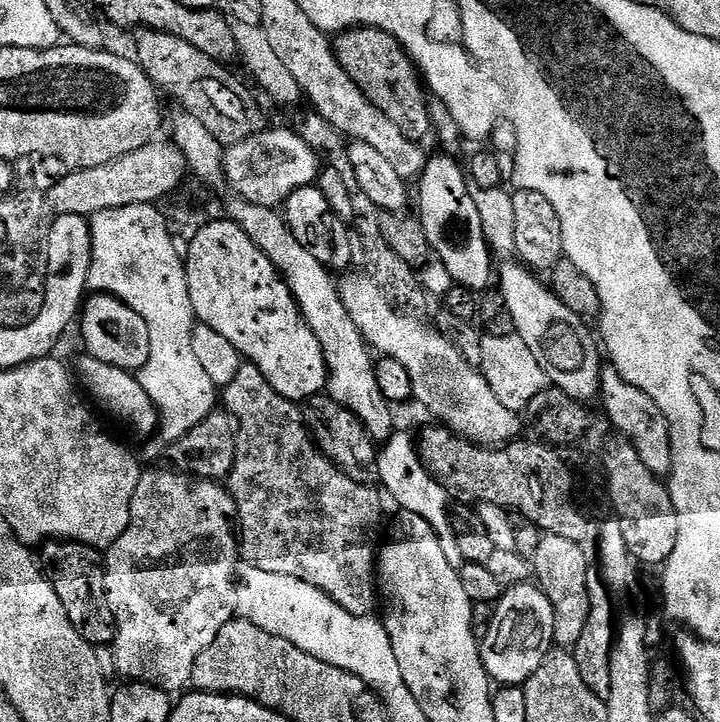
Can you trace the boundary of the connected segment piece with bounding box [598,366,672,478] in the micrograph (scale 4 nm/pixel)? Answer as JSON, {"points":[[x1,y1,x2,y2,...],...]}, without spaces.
{"points":[[608,366,600,374,600,394,598,404,604,407,604,412,608,415,608,420,613,424,615,431,619,435,630,438,634,442,634,450,638,450,638,455,642,457,642,462,649,467,656,476,664,478,672,470,672,443,670,442,670,426,654,406,654,398,650,394,642,394,638,386,630,386,622,374,618,374,615,368]]}

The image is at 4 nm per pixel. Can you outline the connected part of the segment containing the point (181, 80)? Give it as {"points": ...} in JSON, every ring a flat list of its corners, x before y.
{"points":[[144,28,136,34,134,59,141,70,165,97,173,96,183,111,198,118,220,144,240,143,265,127,264,112,252,97,253,89,248,89,234,73,227,72,221,61,202,54,202,50,190,46,190,42,163,30]]}

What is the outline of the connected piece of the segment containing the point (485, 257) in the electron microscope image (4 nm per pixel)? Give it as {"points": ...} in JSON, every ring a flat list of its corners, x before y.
{"points":[[452,156,427,157,424,173,418,177,420,184,420,212,422,230,430,242,435,259,444,263,444,268,455,283,469,288,471,292,483,293,494,280,494,253,488,247,488,239,482,230,482,217,470,191,470,181,465,169]]}

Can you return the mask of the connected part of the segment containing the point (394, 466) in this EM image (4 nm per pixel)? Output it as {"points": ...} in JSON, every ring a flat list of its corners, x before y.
{"points":[[400,430,393,431,392,437,383,441,382,447,378,452,380,458,380,478,379,483,384,484,383,491,393,496,400,503,399,507,410,514,418,514,430,522,430,526,438,534,438,538,444,542,444,547,449,556,456,558,460,556,457,533,452,532,452,524,448,521,448,504,450,498,446,490,432,475,426,470,426,466,420,461,418,444,406,433]]}

